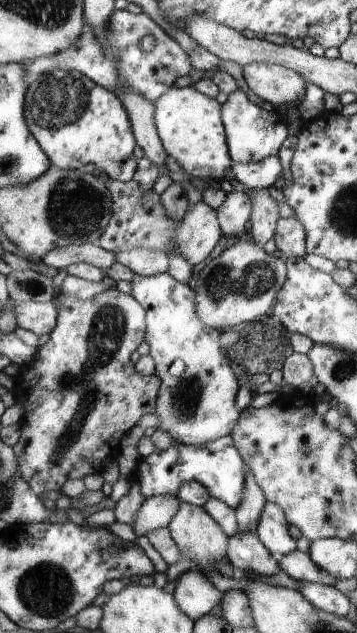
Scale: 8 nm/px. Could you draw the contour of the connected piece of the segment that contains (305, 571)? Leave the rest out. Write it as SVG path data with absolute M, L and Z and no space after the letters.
M295 549L279 561L279 566L289 577L297 581L309 581L334 586L337 578L311 560L309 553Z

